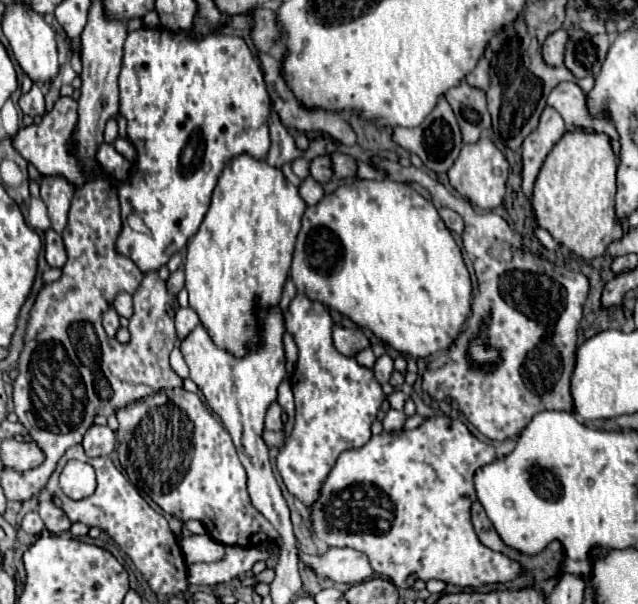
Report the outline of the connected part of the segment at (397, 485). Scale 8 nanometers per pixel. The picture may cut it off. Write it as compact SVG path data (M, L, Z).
M434 416L434 418L426 418L422 426L418 426L416 430L404 430L404 432L396 432L396 434L388 434L388 432L382 432L378 436L372 436L364 446L360 448L352 448L352 450L346 450L342 452L342 456L338 456L338 462L334 464L334 468L330 470L330 474L326 476L322 488L320 488L320 494L318 494L318 500L302 512L302 520L306 524L306 528L312 532L312 538L320 544L326 544L326 546L348 546L348 548L354 548L354 550L360 550L368 556L370 560L370 566L376 574L388 578L394 582L396 588L412 588L414 580L422 578L424 582L436 578L436 580L442 580L442 582L450 582L450 584L456 584L456 586L482 586L482 584L496 584L496 582L510 582L512 578L516 578L522 570L522 566L514 560L510 560L508 556L500 554L500 552L494 552L490 548L486 548L474 528L472 528L472 522L470 522L470 506L472 502L476 500L476 492L474 492L474 482L472 482L472 476L474 472L484 466L484 464L490 464L494 462L496 456L494 456L494 446L478 440L460 420L452 420L448 416Z

